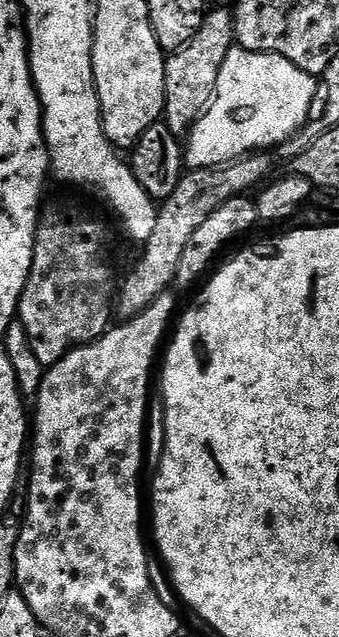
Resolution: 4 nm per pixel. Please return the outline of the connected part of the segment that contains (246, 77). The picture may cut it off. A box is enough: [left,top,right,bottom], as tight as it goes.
[184,46,318,169]

